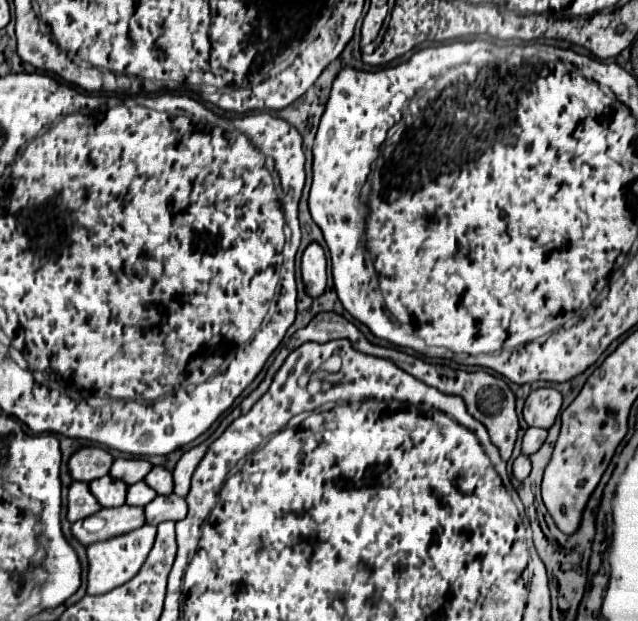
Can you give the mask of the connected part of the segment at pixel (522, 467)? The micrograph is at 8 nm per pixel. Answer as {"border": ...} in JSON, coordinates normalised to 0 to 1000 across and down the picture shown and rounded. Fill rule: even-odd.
{"border":[[[813,733],[804,742],[804,765],[807,765],[807,771],[820,775],[829,762],[832,762],[832,742],[829,742],[829,736],[826,733]]]}

